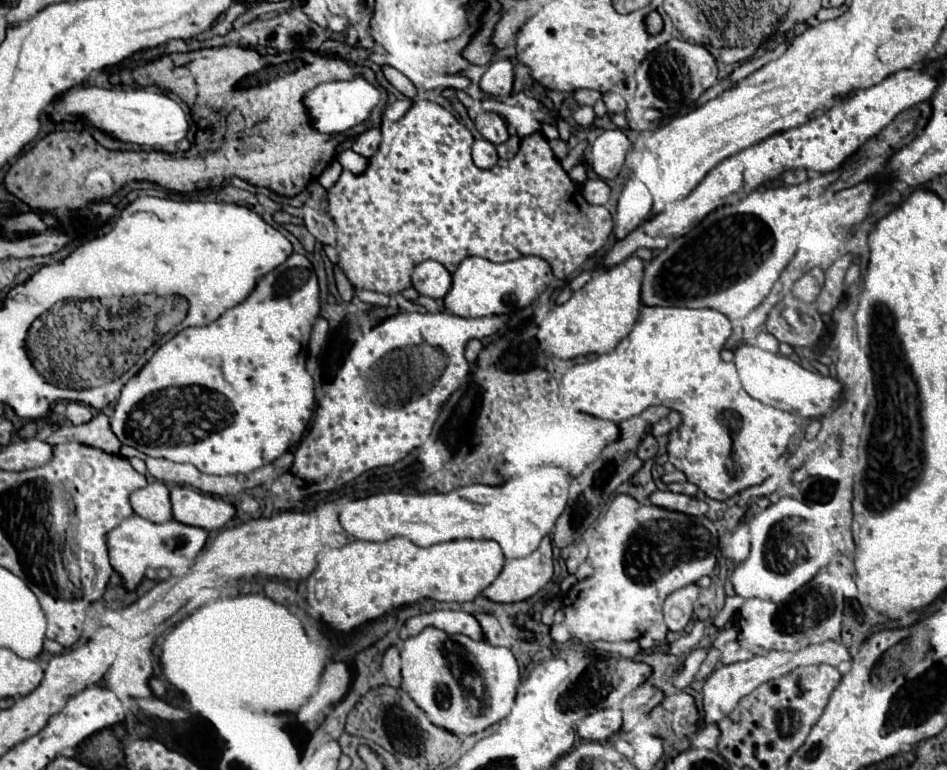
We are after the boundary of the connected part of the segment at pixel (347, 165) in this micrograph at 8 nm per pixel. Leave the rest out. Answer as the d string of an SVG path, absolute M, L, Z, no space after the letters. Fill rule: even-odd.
M350 149L342 151L338 155L338 161L342 163L344 169L352 171L354 175L360 175L360 171L364 171L364 167L368 167L368 159L362 157L362 155L358 155L358 153L354 153L354 151L350 151Z

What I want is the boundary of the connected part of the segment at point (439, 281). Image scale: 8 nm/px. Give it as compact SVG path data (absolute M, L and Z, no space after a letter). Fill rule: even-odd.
M422 261L412 271L412 287L430 299L442 299L450 289L448 271L436 261Z

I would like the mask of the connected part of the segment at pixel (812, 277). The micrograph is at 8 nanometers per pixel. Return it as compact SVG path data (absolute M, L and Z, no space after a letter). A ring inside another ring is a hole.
M814 267L792 285L792 293L802 301L812 303L816 299L816 293L822 289L822 285L824 285L824 271L820 267Z

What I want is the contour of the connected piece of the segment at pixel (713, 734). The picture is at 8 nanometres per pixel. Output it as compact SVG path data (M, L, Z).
M706 725L694 739L692 739L692 747L700 747L700 749L716 749L716 741L718 741L718 727L716 725Z

